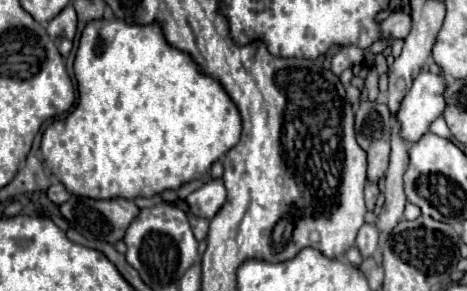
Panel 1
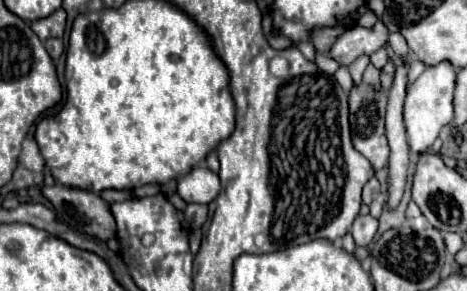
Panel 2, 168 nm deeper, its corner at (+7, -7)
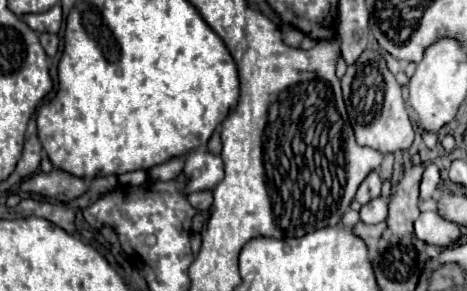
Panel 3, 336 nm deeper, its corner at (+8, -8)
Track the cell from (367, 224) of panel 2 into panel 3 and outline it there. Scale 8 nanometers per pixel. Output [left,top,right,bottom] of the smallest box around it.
[360,196,388,224]

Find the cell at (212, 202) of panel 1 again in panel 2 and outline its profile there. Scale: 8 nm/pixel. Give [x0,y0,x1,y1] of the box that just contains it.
[177,165,219,203]

